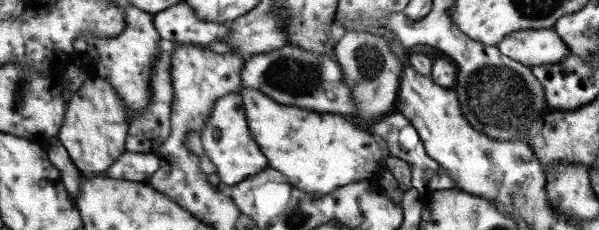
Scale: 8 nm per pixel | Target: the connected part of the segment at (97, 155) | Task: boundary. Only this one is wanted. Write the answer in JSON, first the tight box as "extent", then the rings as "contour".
{"extent":[55,77,129,176],"contour":[[[103,77],[87,78],[66,102],[63,122],[55,138],[64,146],[78,172],[84,176],[104,172],[120,154],[127,152],[124,145],[129,128],[126,106],[115,91]]]}

